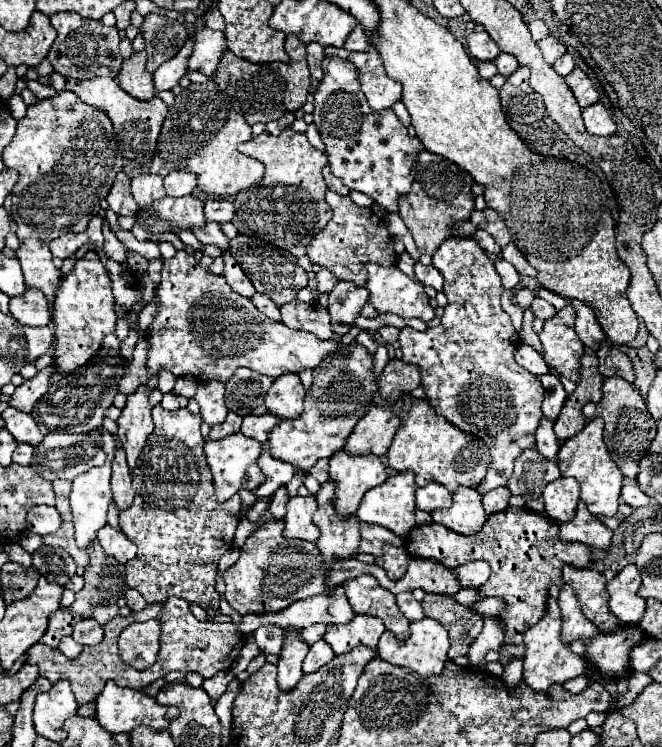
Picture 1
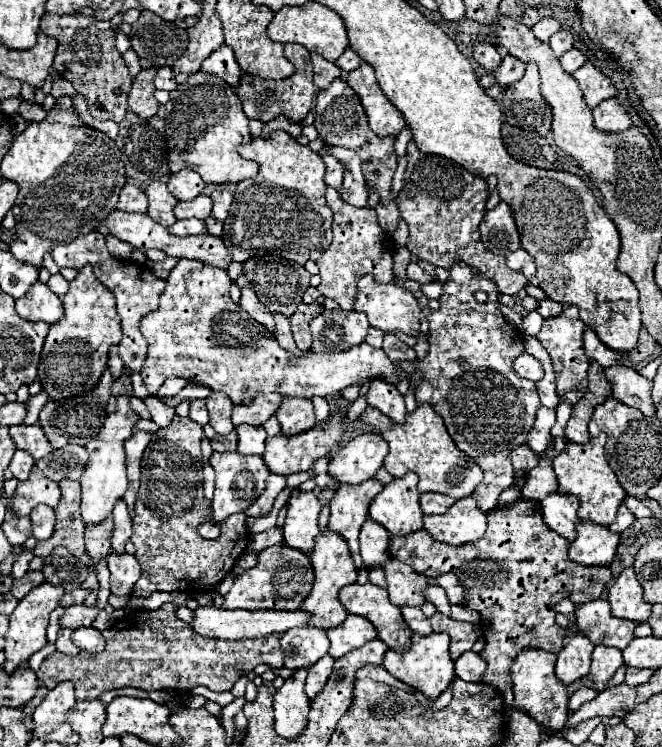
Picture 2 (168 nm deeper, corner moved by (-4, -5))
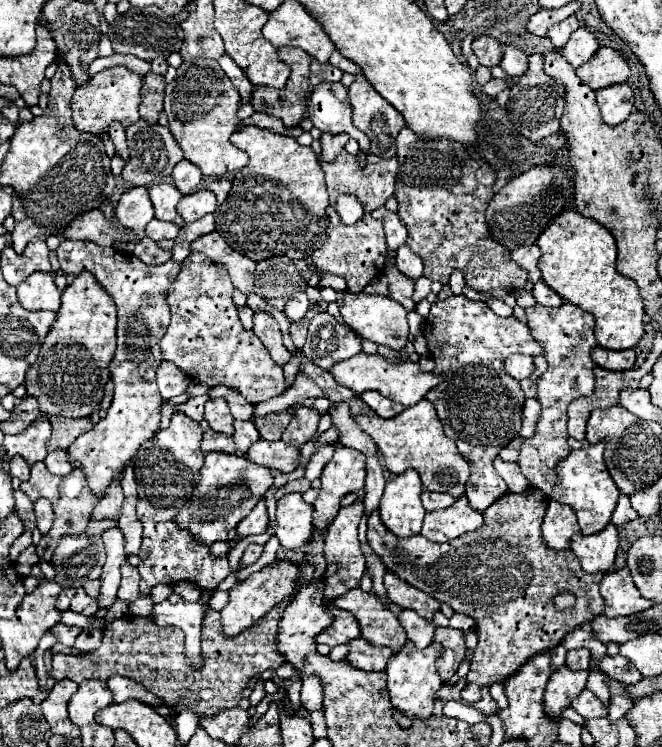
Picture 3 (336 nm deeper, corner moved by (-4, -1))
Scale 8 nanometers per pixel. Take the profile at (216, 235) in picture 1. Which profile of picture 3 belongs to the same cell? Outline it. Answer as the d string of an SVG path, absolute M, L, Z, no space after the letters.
M158 218L150 220L148 226L146 226L146 236L148 236L150 240L154 240L154 242L164 240L164 238L166 238L166 240L172 240L172 238L178 236L178 232L180 232L180 226L178 226L178 224L162 222L162 220L158 220Z

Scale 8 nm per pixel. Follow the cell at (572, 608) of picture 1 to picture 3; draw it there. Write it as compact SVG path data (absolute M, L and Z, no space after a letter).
M566 664L554 670L544 692L546 712L550 716L560 716L560 710L570 706L570 702L584 690L586 680L588 670L572 670Z

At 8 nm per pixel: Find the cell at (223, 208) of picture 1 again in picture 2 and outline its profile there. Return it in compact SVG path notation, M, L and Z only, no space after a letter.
M214 190L212 200L214 200L212 216L216 220L224 220L228 216L228 210L230 210L230 204L232 204L232 192L230 190Z

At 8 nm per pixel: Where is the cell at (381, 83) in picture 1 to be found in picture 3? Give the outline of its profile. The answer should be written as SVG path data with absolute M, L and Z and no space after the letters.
M362 72L356 74L356 80L348 88L348 96L350 96L352 112L354 112L354 124L356 124L358 130L362 130L370 138L370 150L372 150L372 154L384 156L384 158L392 158L396 154L396 136L406 126L406 122L400 116L400 112L396 108L392 108L392 104L386 102L372 88L372 84L366 80L366 76Z

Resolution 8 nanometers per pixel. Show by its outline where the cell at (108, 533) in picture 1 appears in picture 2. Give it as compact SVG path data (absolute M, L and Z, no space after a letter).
M110 554L110 592L116 596L130 596L142 570L132 554Z

